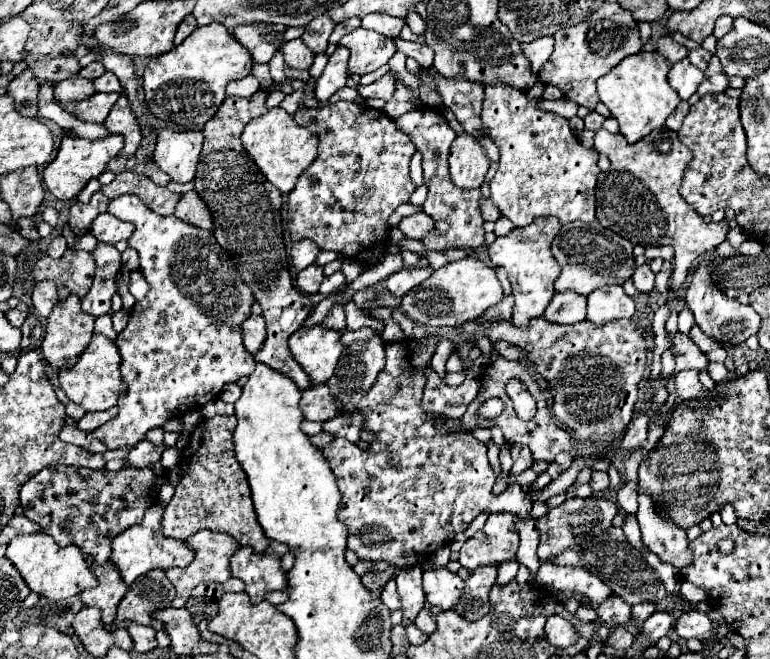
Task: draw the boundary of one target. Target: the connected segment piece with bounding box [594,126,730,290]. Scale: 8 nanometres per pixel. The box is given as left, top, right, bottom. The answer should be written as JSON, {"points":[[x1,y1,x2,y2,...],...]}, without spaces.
{"points":[[666,126,654,130,636,144,628,144,622,134,610,134,600,128,594,138,594,148,610,158,610,170,600,174,596,182,598,222,604,228,632,240,632,244,672,244,676,258,670,290,680,290,688,278,692,262,724,242,730,228,726,218,716,222,716,226,706,224,706,220,680,196,680,180,688,162,692,160,692,152,678,140,678,134]]}

